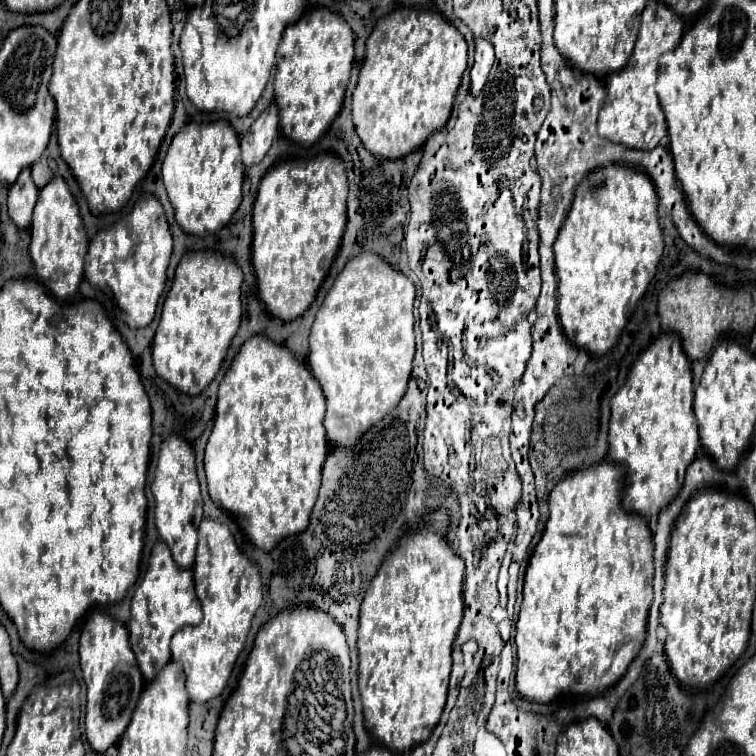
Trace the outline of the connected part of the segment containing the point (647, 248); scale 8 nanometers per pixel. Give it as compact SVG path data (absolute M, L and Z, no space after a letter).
M605 166L605 168L599 168L599 170L593 170L579 186L577 186L577 192L575 192L575 198L573 198L573 204L571 204L571 210L567 214L567 220L563 224L563 228L559 230L559 236L555 240L555 272L557 272L557 278L559 278L559 284L557 284L557 292L559 292L559 322L565 330L565 336L571 344L575 344L577 348L585 348L589 354L593 356L603 356L607 354L619 340L623 328L627 326L629 322L629 316L635 312L639 300L643 298L649 282L653 280L655 272L657 272L657 264L659 264L659 258L661 258L661 252L663 252L663 234L661 234L661 226L659 226L659 218L657 218L657 192L655 192L655 186L653 182L649 180L649 176L643 172L643 170L637 170L637 168L631 168L631 166Z

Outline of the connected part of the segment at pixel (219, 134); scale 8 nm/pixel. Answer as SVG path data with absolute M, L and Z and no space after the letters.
M189 122L183 126L175 134L163 162L163 184L167 188L169 202L175 208L175 220L181 230L187 234L205 236L227 226L241 204L243 176L245 166L241 164L239 136L227 122Z

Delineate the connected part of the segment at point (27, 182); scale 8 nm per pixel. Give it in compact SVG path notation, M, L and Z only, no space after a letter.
M29 170L21 172L21 176L17 178L17 184L9 188L9 218L19 230L27 230L31 226L31 214L33 214L37 196L39 196L39 190L33 184L31 172Z

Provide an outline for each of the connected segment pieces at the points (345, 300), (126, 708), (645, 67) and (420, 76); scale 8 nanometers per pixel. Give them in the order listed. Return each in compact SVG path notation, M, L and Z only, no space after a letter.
M363 252L359 254L357 258L349 260L343 268L343 272L337 276L333 288L327 292L325 296L325 302L323 306L319 308L317 316L315 316L315 322L311 326L311 336L309 336L309 356L307 356L307 366L313 374L313 378L319 382L323 394L325 394L325 400L327 400L327 412L325 412L325 420L323 420L323 426L327 430L327 440L333 448L353 448L357 446L357 442L363 438L365 432L369 432L369 428L373 428L377 422L381 422L389 412L393 412L397 408L397 404L401 402L405 390L407 390L407 382L409 382L409 376L411 376L411 362L413 362L413 354L415 354L415 334L413 334L413 298L415 298L415 286L413 282L401 274L399 270L391 268L385 260L381 260L377 254L373 252Z
M93 612L87 616L81 630L79 656L83 680L87 684L85 734L93 752L105 752L109 746L115 746L119 742L119 736L125 732L145 688L145 680L137 670L133 652L129 650L127 628L121 622L117 622L115 628L115 622L103 612Z
M649 2L643 10L635 50L625 70L607 76L607 100L599 112L599 136L633 150L653 150L668 136L667 123L661 108L655 84L661 56L679 46L685 32L683 20L665 4Z
M399 6L399 10L381 18L367 40L367 54L353 92L353 122L363 146L373 156L387 160L397 160L419 150L431 134L439 132L447 124L465 68L467 42L439 12Z

